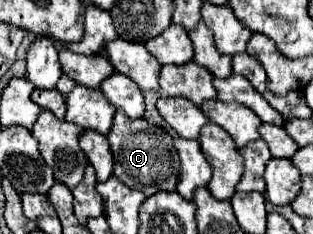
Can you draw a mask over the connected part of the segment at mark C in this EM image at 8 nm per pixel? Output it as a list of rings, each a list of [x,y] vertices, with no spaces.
[[[117,109],[107,139],[115,157],[113,175],[119,181],[123,181],[127,187],[143,191],[147,197],[155,195],[157,191],[175,191],[179,179],[179,157],[173,145],[173,137],[165,129],[147,123],[145,119],[133,121]]]

